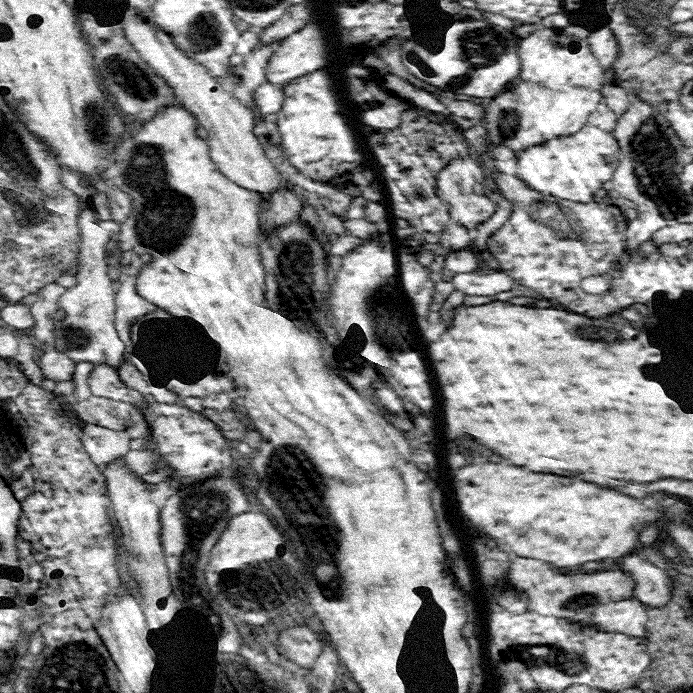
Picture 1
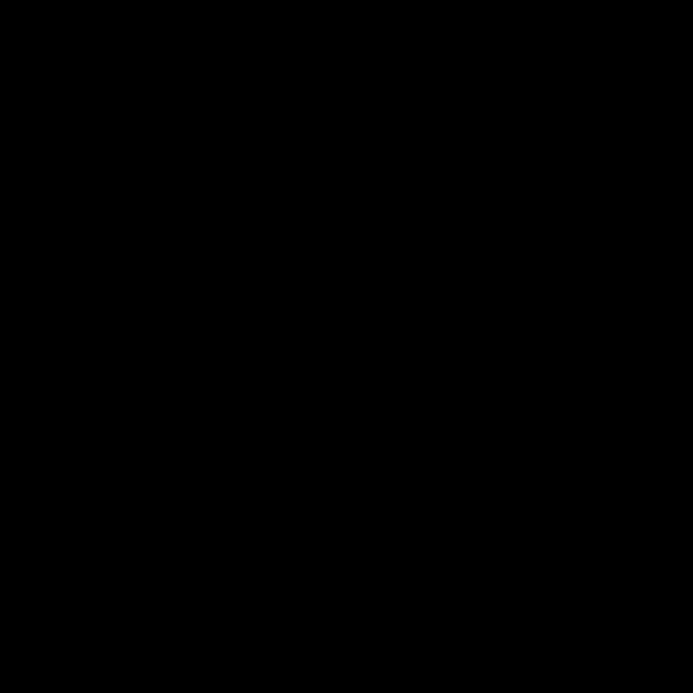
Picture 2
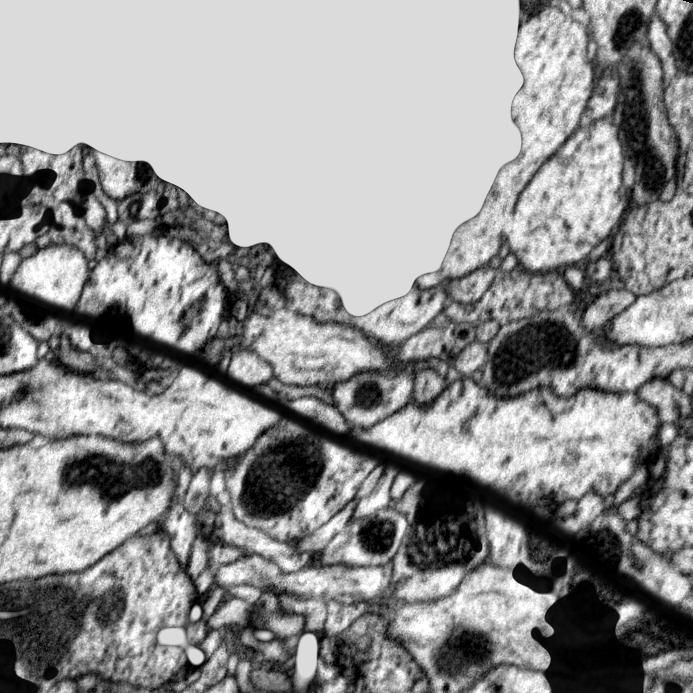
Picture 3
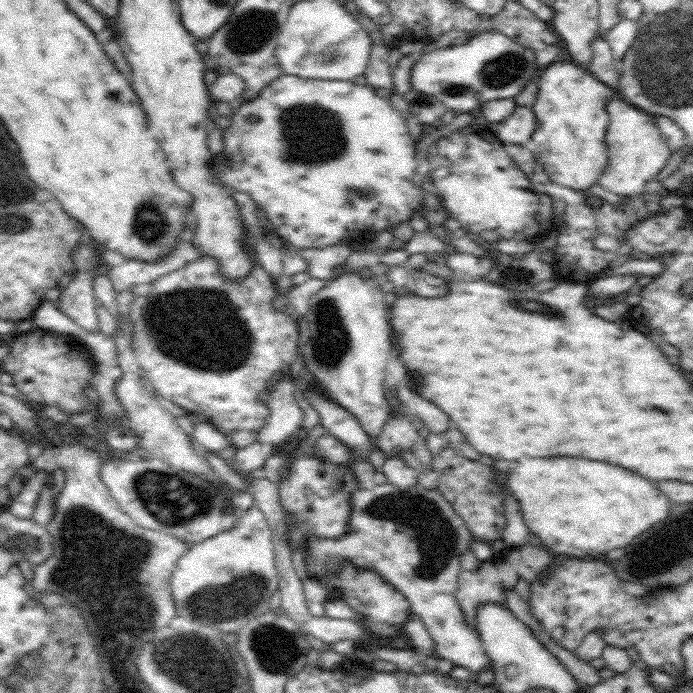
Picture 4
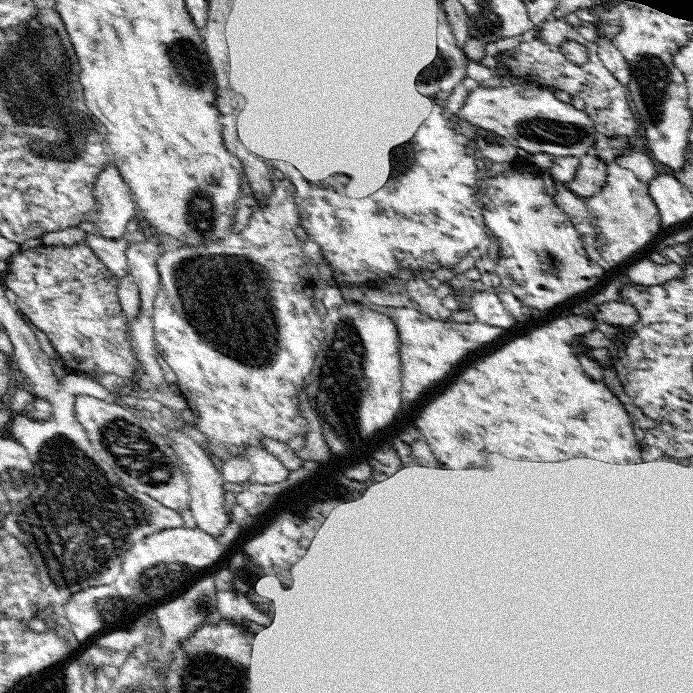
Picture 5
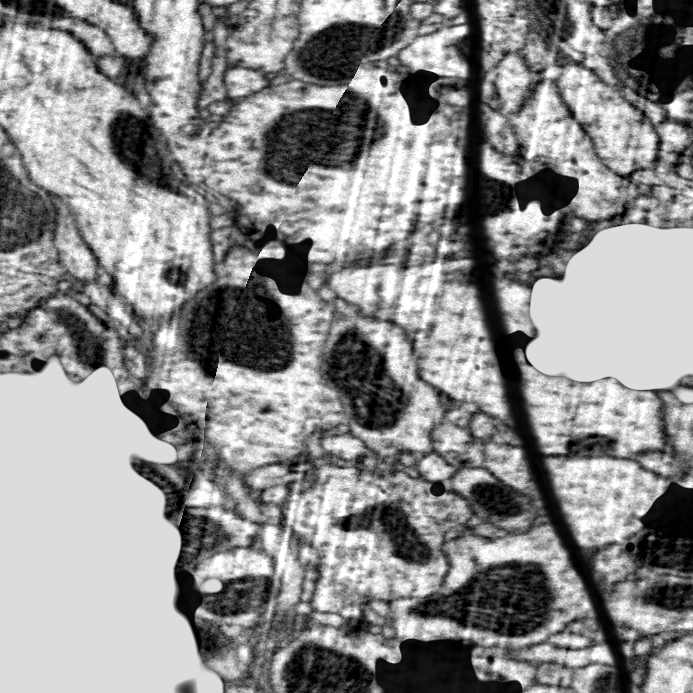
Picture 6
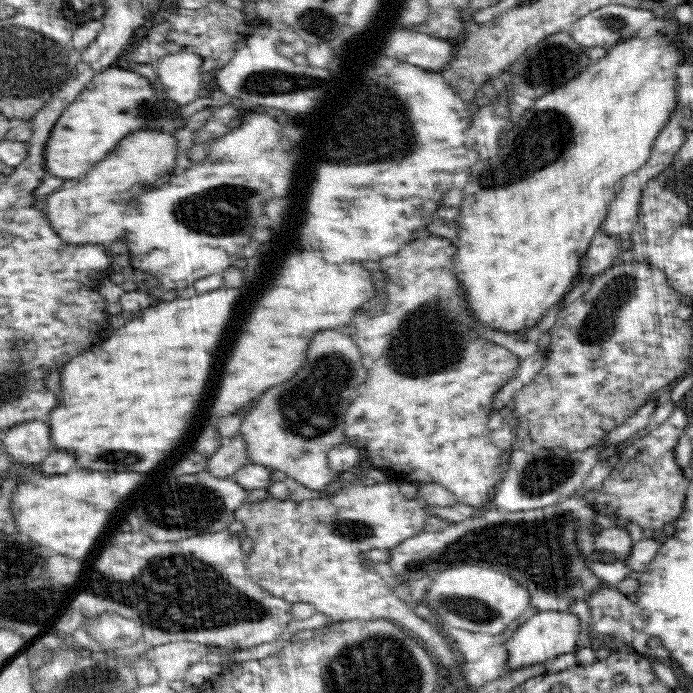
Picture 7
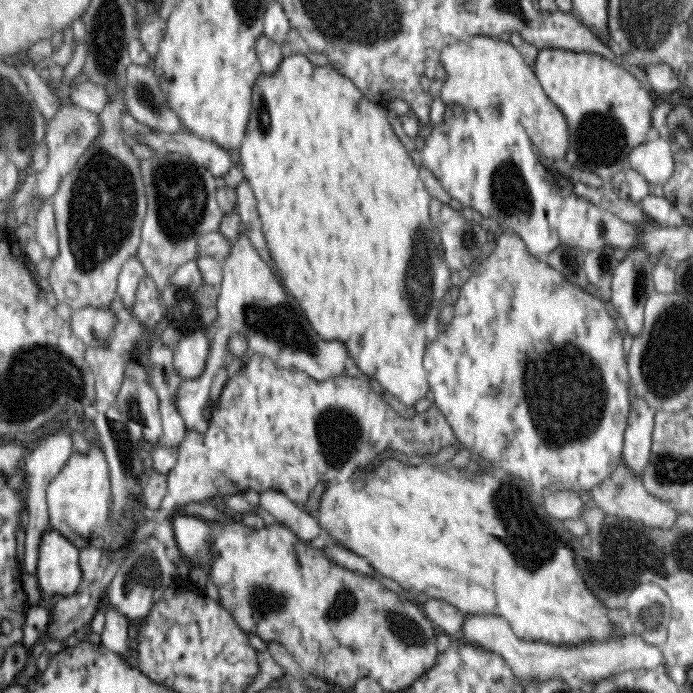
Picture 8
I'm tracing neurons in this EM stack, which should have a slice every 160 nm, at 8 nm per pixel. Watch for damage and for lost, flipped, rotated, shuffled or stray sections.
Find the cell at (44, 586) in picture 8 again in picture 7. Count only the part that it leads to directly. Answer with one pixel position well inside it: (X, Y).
(545, 636)

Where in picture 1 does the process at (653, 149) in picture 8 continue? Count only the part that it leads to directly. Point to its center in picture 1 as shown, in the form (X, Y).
(462, 184)

